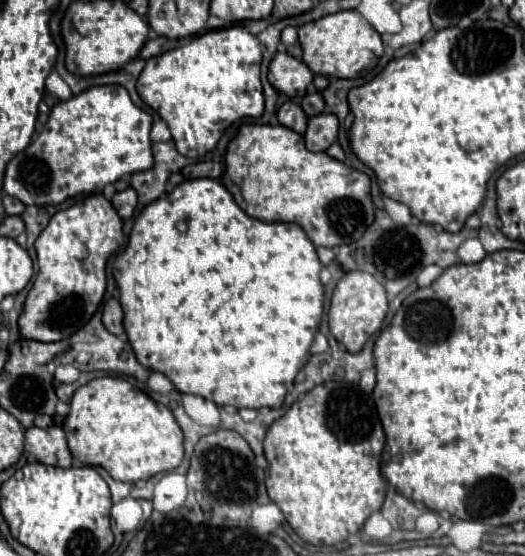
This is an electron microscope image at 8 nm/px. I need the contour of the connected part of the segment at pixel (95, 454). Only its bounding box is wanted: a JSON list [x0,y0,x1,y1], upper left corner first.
[63,377,183,481]

